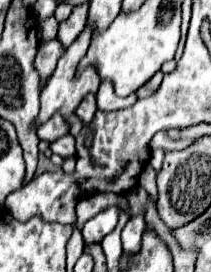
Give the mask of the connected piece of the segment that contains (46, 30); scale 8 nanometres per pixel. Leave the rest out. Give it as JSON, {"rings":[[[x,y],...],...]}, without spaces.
{"rings":[[[51,16],[51,18],[47,18],[43,24],[41,24],[41,30],[39,30],[39,34],[41,34],[41,42],[49,42],[49,40],[53,40],[55,36],[57,36],[57,28],[59,28],[59,22]]]}

